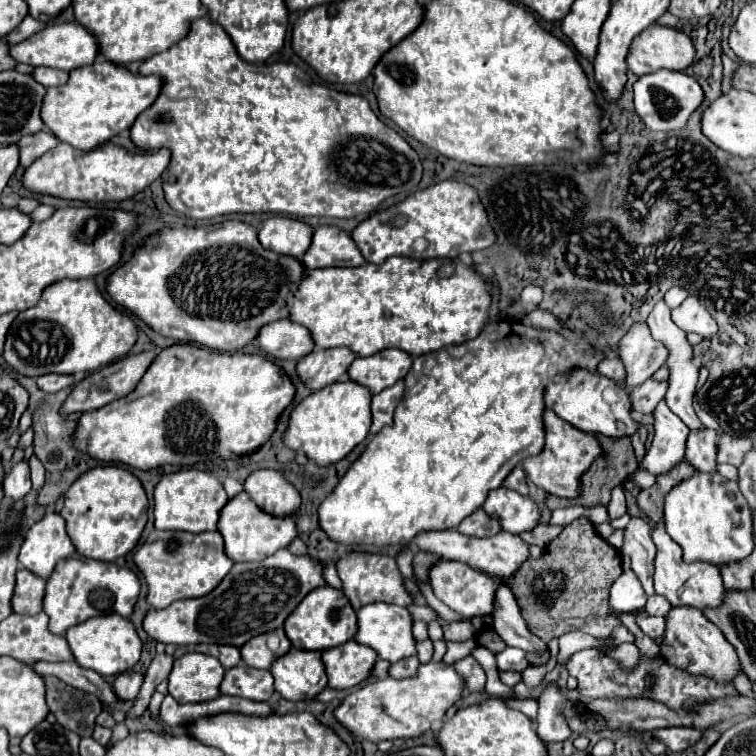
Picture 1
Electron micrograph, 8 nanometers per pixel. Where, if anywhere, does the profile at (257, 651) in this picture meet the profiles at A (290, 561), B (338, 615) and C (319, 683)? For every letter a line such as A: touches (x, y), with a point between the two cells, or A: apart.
A: touches (248, 640)
B: touches (287, 636)
C: touches (280, 657)

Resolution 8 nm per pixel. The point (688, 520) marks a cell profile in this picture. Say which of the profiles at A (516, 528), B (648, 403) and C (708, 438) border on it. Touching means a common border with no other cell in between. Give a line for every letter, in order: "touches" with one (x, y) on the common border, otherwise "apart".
A: apart
B: apart
C: touches (706, 472)

